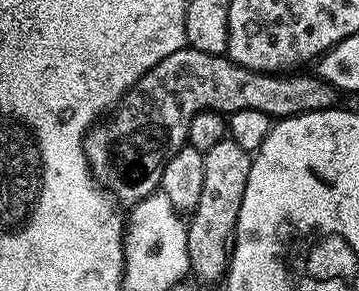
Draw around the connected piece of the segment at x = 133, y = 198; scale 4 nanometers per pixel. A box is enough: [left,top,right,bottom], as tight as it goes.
[85,46,338,206]

